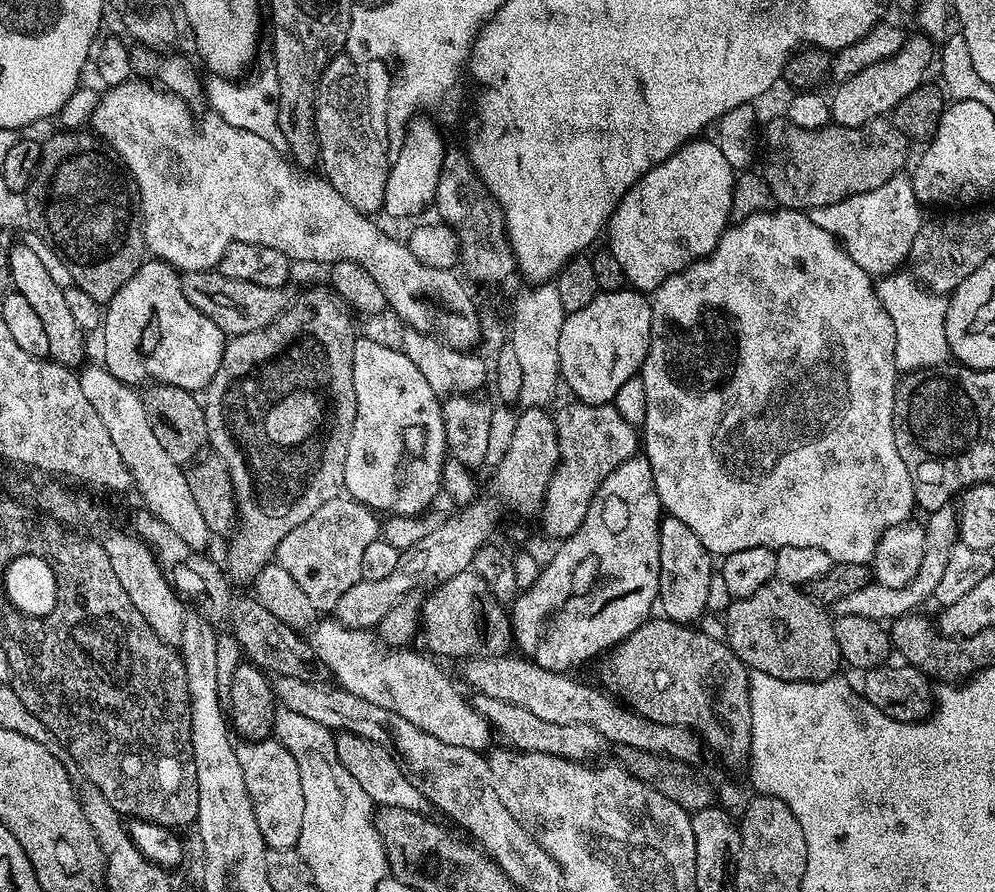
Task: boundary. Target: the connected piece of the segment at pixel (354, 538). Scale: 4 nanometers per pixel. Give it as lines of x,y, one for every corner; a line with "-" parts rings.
351,497
331,499
282,538
275,563
293,575
318,612
333,611
342,594
363,579
366,547
381,535
378,520
371,508

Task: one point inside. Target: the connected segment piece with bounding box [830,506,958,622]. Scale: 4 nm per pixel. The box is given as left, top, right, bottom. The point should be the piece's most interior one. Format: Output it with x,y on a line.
884,603

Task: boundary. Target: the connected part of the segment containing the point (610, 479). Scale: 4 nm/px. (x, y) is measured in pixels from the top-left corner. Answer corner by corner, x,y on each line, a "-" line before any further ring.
642,454
632,456
626,462
622,462
622,466
614,469
604,479
602,486
598,486
598,490
590,502
590,510
586,510
586,518
582,518
582,526
578,526
578,530
574,530
572,536
567,536
566,539
559,541
557,548
560,549
549,558
548,564
546,560
540,569
537,581
527,591
521,591
511,605
512,638
519,655
532,660
533,663
551,672
568,674
573,671
572,664
584,664
587,660
594,659
595,656
597,658
603,657
609,650
621,644
627,636
634,634
634,630
638,630
638,626
642,626
644,621
653,615
658,604
660,594
660,547
658,546
658,538
660,537
661,519
662,509
654,486
654,474
650,462

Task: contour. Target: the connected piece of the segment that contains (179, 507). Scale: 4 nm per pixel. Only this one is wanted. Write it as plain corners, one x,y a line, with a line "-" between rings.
85,363
78,372
82,394
94,406
94,414
106,426
106,431
110,434
110,442
114,442
114,450
122,458
126,470
132,475
132,482
135,491
140,491
140,496
144,499
143,507
149,512
153,512
186,546
207,549
210,533
206,526
206,518
202,518
202,510
198,510
194,502
194,494
190,494
190,482
188,473
154,438
154,430
148,421
148,415
144,409
144,401
141,393
133,385
124,384
110,370
104,367
103,363

